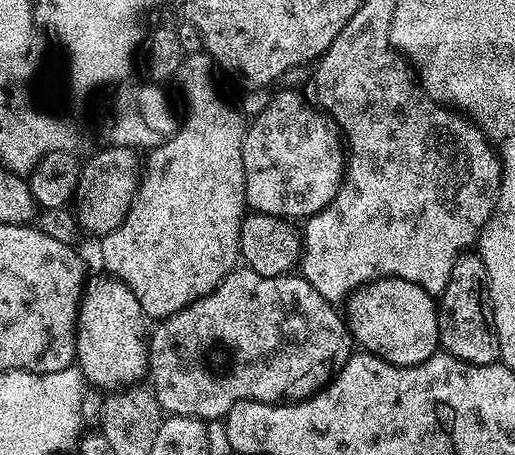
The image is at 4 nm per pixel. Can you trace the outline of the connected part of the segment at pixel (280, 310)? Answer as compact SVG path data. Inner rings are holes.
M247 265L234 269L211 291L201 294L186 307L173 310L169 319L157 318L154 325L160 329L160 383L212 383L212 415L219 420L227 416L230 409L237 406L236 399L252 398L256 405L272 405L275 399L292 399L299 401L320 391L325 384L340 370L340 367L353 355L354 340L348 329L345 316L336 312L337 308L303 281L287 283L284 275L266 277L250 270Z

